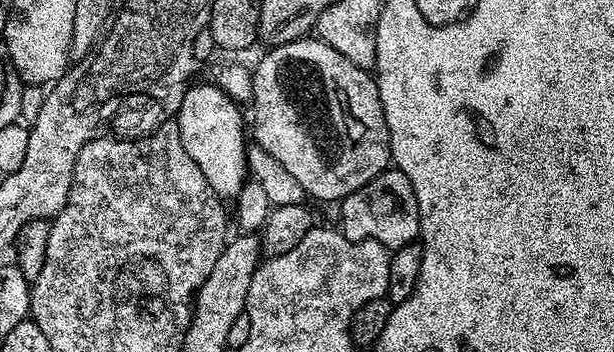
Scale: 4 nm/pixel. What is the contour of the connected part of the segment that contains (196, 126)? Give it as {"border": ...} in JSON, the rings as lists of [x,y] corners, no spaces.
{"border":[[[192,85],[184,94],[177,121],[181,144],[185,144],[185,152],[201,168],[209,188],[217,197],[224,200],[238,199],[243,191],[243,183],[248,181],[247,168],[248,139],[243,139],[243,116],[239,112],[240,105],[233,101],[218,85]]]}

